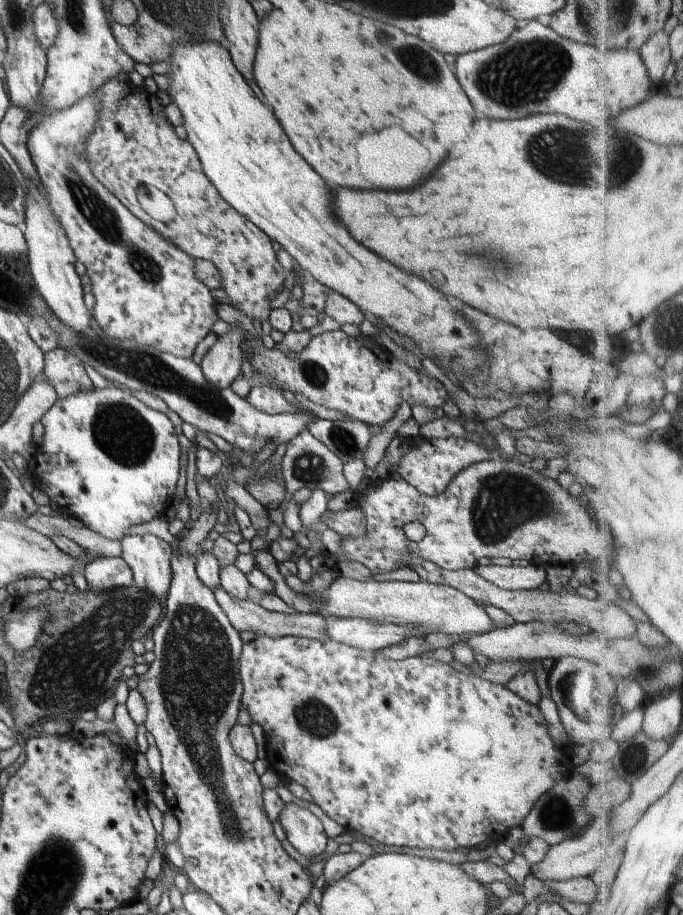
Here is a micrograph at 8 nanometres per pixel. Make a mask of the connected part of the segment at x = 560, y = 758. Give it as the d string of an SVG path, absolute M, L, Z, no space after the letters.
M256 635L252 642L243 644L238 671L243 685L241 706L264 731L269 767L280 778L306 788L312 803L318 805L334 822L380 844L457 851L458 848L471 850L482 842L490 841L490 838L500 842L511 829L521 827L542 794L550 791L556 781L568 778L568 774L576 770L582 761L580 755L572 751L555 748L538 705L530 705L504 685L479 676L464 675L450 664L432 658L409 657L394 661L378 651L364 651L329 638L320 641L305 637Z

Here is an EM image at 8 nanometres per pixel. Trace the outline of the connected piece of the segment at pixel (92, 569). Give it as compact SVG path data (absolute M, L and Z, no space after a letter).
M92 557L82 574L94 591L135 584L133 573L121 557Z

